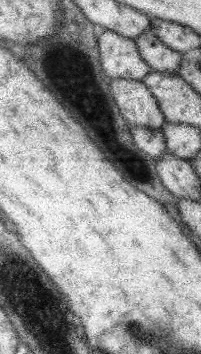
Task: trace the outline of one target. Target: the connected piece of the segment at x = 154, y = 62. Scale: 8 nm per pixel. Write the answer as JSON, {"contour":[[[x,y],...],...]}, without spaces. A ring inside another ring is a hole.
{"contour":[[[151,30],[138,34],[133,41],[151,70],[176,72],[183,59],[182,53],[167,48]]]}

